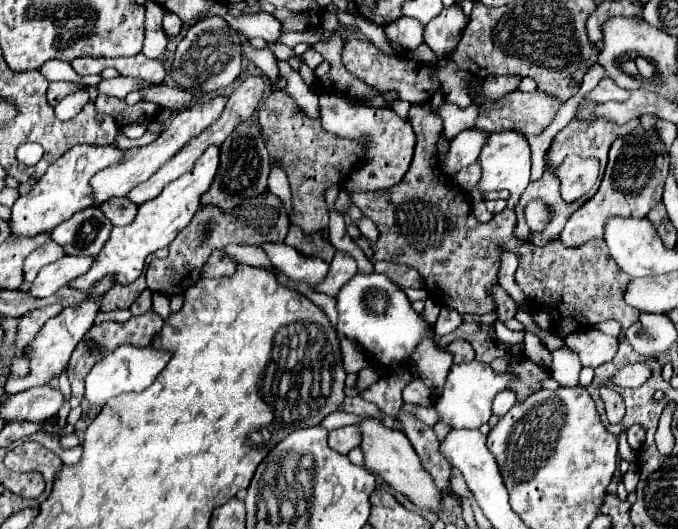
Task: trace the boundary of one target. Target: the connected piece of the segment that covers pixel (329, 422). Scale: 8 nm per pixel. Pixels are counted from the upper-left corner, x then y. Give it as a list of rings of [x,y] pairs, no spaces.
[[[334,412],[334,414],[326,416],[326,418],[320,422],[320,426],[330,432],[330,430],[334,430],[334,428],[338,428],[338,426],[356,424],[356,422],[360,422],[360,420],[362,420],[362,416],[354,416],[354,414],[346,414],[346,412]]]

